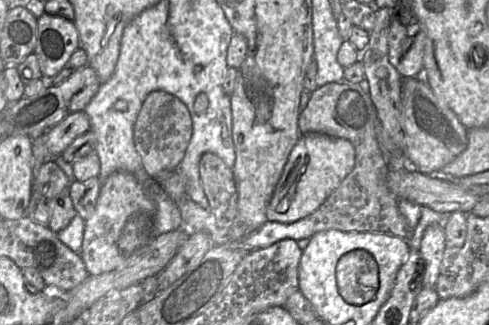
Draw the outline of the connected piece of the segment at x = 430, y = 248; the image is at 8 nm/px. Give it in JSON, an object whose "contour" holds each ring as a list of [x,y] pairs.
{"contour":[[[439,225],[428,226],[422,236],[418,250],[422,259],[421,287],[434,288],[445,247],[446,241],[443,228]]]}

